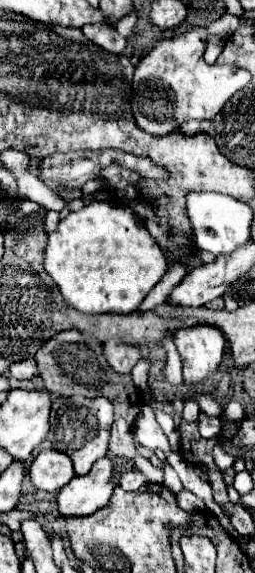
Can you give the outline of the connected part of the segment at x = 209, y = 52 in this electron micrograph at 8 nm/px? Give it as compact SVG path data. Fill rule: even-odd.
M210 35L207 38L206 49L205 49L205 61L207 63L215 63L217 61L217 57L219 57L219 53L222 52L223 42L216 35Z

